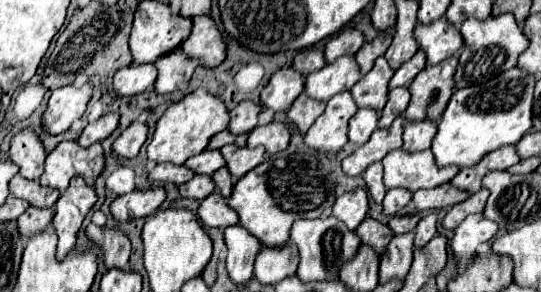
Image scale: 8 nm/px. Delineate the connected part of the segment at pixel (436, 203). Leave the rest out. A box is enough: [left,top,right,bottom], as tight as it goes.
[412,184,470,212]

